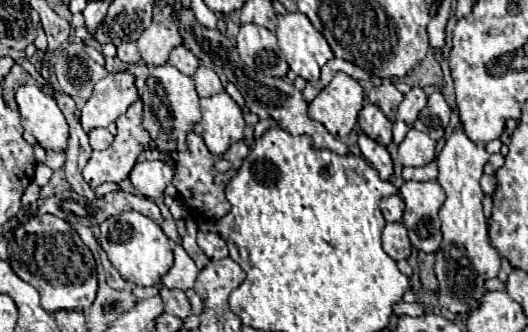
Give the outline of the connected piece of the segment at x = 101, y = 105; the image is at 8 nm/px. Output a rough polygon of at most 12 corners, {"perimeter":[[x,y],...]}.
{"perimeter":[[135,75],[101,79],[81,109],[81,125],[107,127],[139,99]]}

